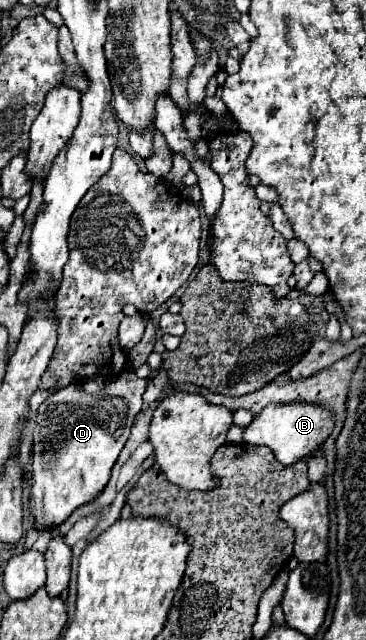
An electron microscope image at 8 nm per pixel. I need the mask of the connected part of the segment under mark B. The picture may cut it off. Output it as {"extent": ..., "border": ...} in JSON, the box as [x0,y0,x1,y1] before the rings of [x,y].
{"extent":[243,404,333,466],"border":[[[285,404],[285,406],[267,406],[255,420],[243,430],[243,442],[245,444],[257,444],[267,446],[273,450],[275,458],[289,466],[297,462],[299,458],[305,458],[313,454],[323,440],[333,430],[333,416],[315,404]]]}

